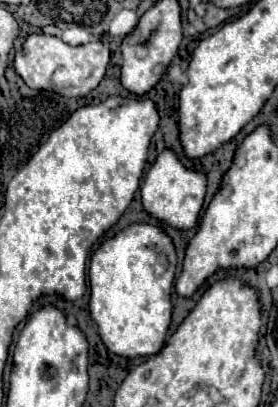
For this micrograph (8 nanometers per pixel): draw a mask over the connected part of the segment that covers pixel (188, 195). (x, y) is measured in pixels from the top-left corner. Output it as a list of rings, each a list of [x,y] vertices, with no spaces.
[[[165,148],[157,156],[155,164],[151,166],[151,170],[147,172],[147,176],[141,184],[145,210],[151,212],[153,216],[157,216],[159,220],[167,222],[173,228],[193,228],[195,226],[201,206],[203,206],[205,190],[207,190],[207,176],[199,170],[185,168],[181,164],[181,160],[175,156],[175,152],[171,152],[169,148]]]

